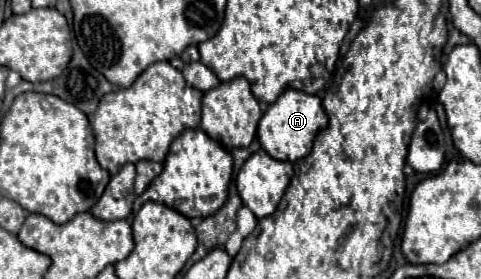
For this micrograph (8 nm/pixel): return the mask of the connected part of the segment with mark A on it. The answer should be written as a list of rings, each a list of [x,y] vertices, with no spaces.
[[[285,90],[277,98],[277,102],[271,104],[269,110],[263,114],[257,128],[257,136],[269,156],[273,156],[275,160],[295,162],[311,152],[315,134],[319,134],[323,126],[327,126],[327,114],[323,114],[323,104],[319,96],[299,90]]]

